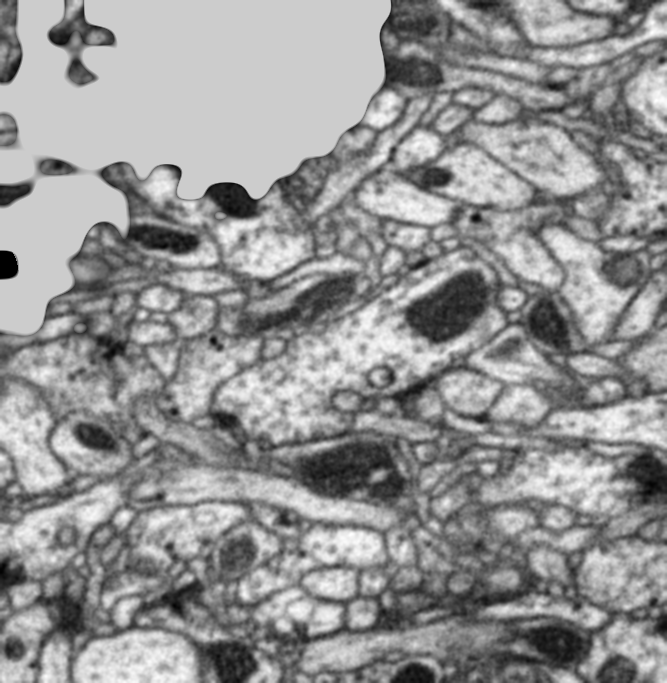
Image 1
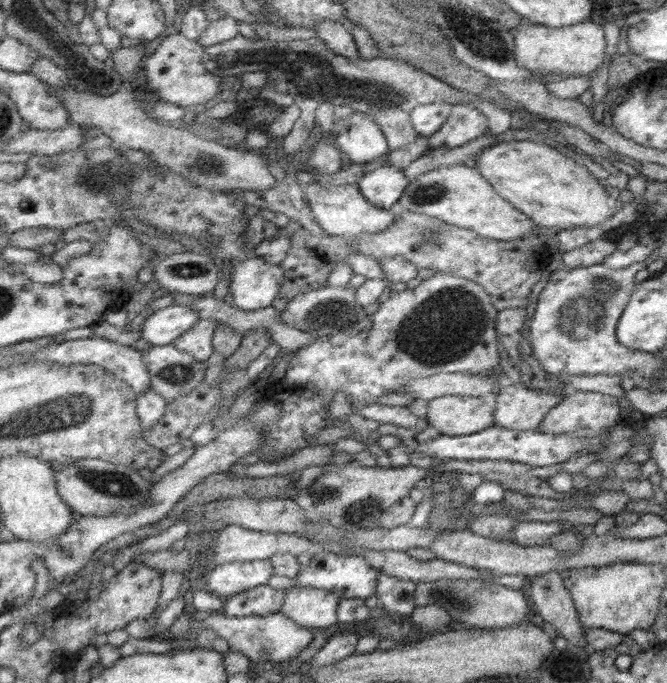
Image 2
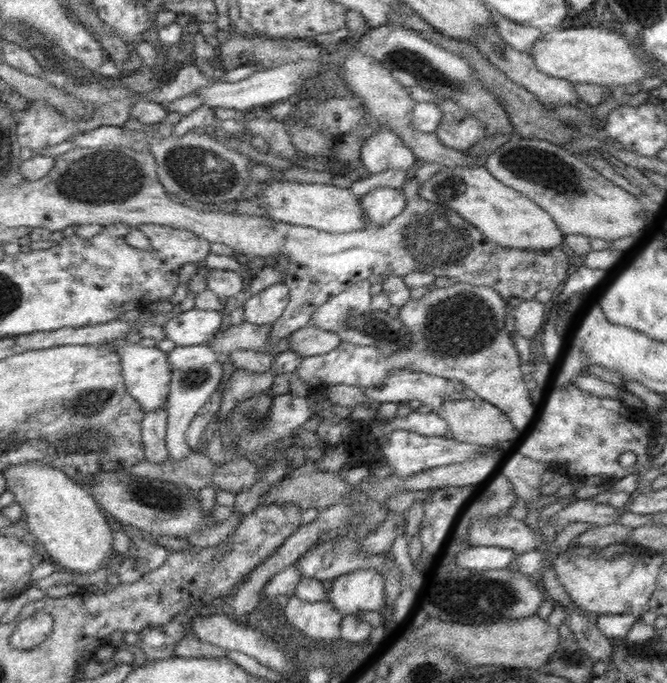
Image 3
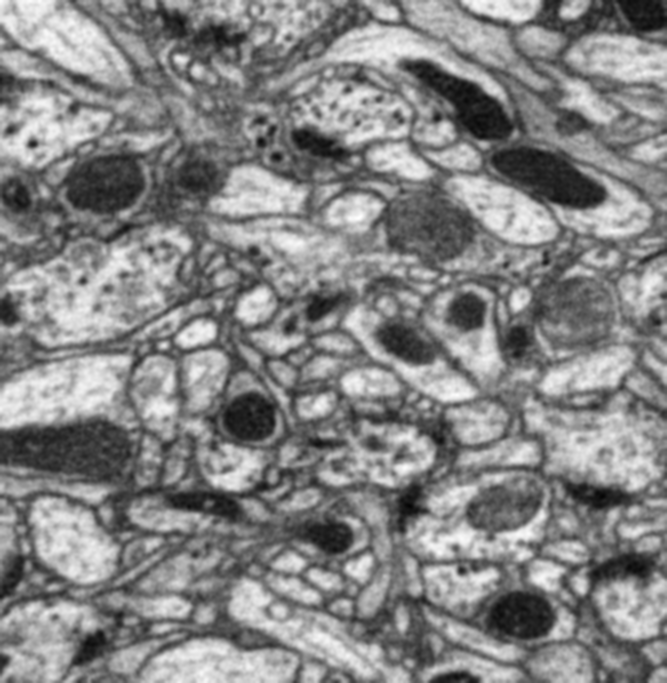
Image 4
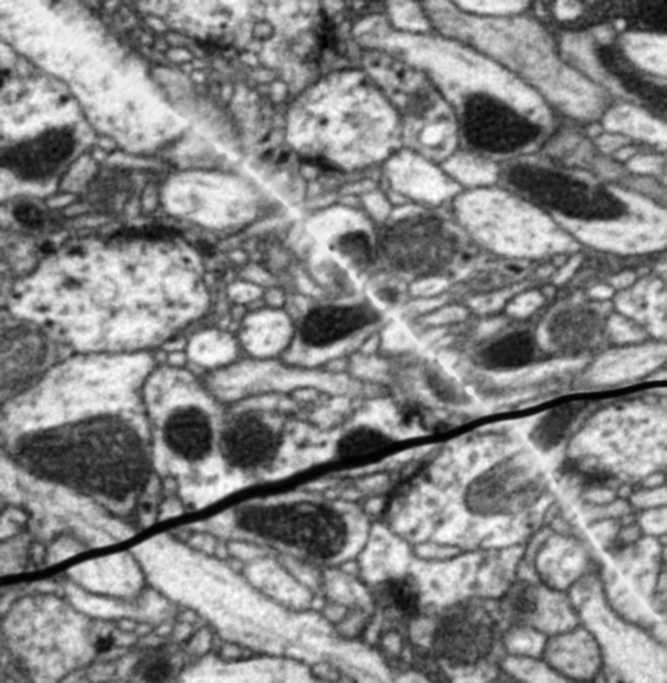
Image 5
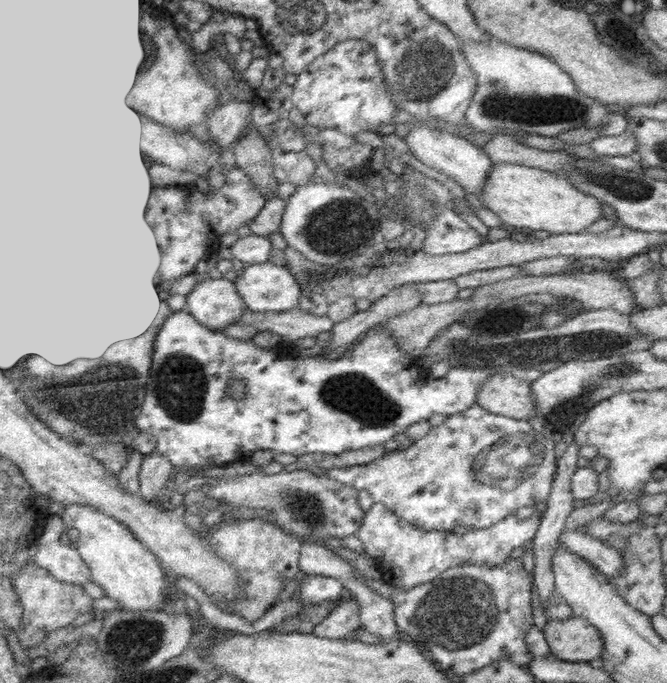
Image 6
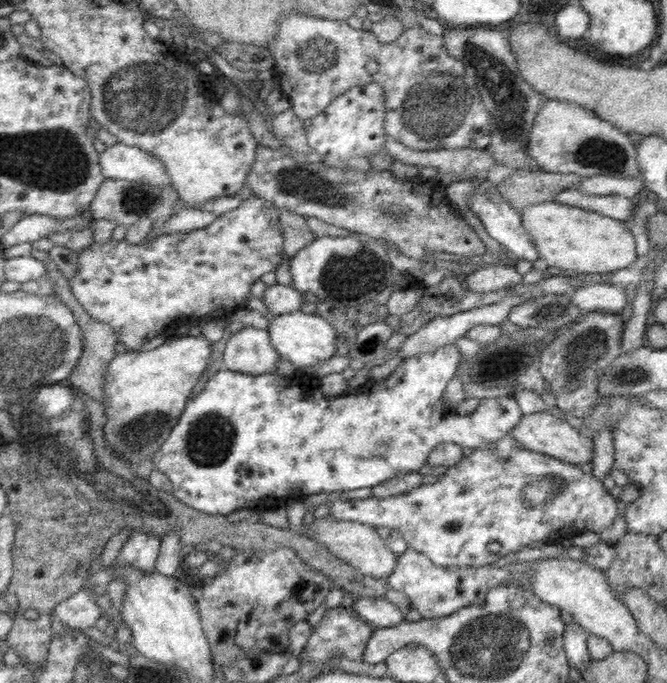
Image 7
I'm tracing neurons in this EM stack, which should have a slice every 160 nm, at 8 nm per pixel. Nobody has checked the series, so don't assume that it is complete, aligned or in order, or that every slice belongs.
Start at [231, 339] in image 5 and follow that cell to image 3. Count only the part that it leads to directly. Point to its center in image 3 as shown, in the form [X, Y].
[194, 327]

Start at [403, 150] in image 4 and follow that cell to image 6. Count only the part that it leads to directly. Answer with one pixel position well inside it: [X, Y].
[453, 157]

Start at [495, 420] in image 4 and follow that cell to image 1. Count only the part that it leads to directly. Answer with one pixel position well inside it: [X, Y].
[464, 391]

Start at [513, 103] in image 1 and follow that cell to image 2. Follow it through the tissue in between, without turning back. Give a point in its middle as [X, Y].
[465, 124]

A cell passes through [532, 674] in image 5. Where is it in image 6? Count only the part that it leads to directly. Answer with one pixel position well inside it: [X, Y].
[546, 669]

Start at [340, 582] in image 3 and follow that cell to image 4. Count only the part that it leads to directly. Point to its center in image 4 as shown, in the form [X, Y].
[360, 570]

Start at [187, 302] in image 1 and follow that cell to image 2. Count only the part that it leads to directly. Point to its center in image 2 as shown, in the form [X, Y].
[197, 340]

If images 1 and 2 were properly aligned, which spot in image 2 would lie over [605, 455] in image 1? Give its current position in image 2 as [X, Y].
[589, 474]

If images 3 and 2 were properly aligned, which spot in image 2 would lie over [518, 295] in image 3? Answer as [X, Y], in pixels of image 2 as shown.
[508, 295]

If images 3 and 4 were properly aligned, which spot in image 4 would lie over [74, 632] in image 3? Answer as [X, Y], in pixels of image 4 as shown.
[62, 630]

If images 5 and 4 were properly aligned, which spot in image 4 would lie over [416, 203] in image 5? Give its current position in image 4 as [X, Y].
[420, 191]

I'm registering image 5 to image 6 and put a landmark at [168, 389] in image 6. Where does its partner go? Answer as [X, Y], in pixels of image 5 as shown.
[179, 442]

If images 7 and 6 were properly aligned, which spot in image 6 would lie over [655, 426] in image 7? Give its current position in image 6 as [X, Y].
[632, 392]

